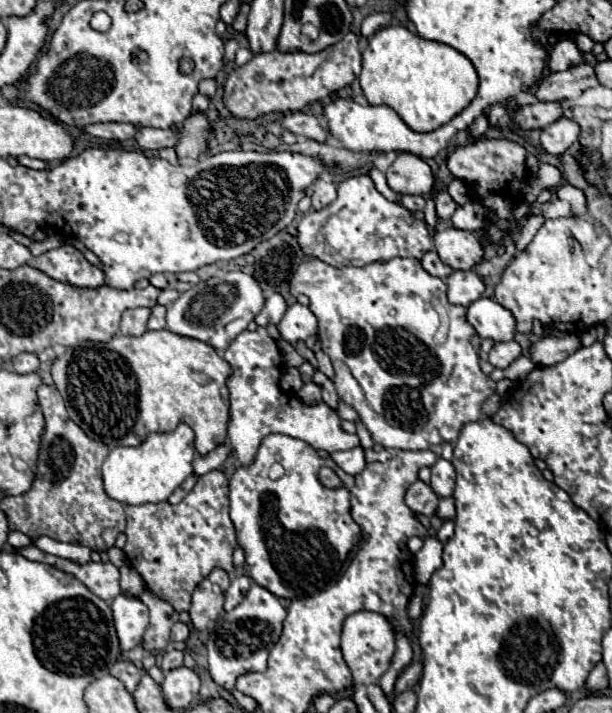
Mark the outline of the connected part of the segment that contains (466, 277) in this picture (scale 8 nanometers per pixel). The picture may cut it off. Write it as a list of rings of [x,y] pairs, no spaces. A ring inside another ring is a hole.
[[[454,271],[448,279],[448,301],[454,305],[470,305],[484,293],[484,283],[474,271]]]

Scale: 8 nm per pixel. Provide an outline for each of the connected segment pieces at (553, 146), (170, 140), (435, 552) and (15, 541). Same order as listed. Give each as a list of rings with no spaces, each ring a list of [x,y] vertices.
[[[568,117],[558,119],[556,123],[542,129],[540,143],[552,155],[562,155],[574,141],[580,137],[580,125]]]
[[[142,127],[140,133],[136,133],[136,141],[142,149],[162,149],[162,147],[174,147],[178,145],[178,131],[176,127],[168,129],[154,129],[154,127]]]
[[[426,537],[424,547],[414,555],[418,583],[428,583],[432,573],[442,565],[442,543],[436,537]]]
[[[12,531],[12,533],[9,533],[7,543],[12,547],[26,547],[26,545],[32,543],[32,539],[28,535],[20,533],[20,531]]]

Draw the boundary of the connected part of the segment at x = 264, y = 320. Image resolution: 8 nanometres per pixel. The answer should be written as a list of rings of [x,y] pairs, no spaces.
[[[274,293],[274,295],[270,295],[270,297],[266,299],[264,309],[256,315],[254,321],[256,321],[258,325],[262,325],[262,327],[266,327],[268,323],[274,323],[274,325],[276,325],[276,323],[282,319],[284,311],[286,311],[286,301],[282,299],[282,295]]]

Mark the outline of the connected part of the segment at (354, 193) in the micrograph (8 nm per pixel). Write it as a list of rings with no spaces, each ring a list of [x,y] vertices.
[[[356,175],[338,185],[338,197],[320,211],[308,211],[298,225],[298,243],[306,257],[320,259],[336,269],[344,265],[368,265],[392,257],[422,259],[434,247],[424,221],[416,219],[400,203],[388,201],[368,175]]]

